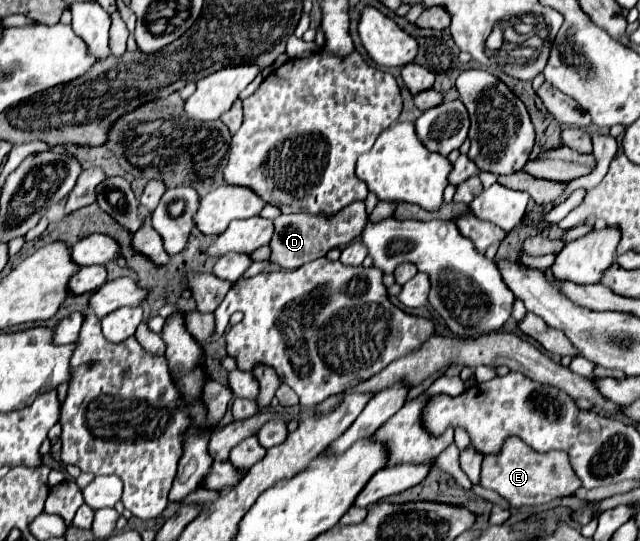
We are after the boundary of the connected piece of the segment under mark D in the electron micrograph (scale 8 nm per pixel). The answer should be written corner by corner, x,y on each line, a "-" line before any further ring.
352,203
352,207
340,211
336,219
312,219
312,215
304,213
282,213
274,219
274,235
270,239
270,263
282,269
298,269
304,263
324,257
334,247
346,247
360,237
366,225
366,217
368,215
364,211
364,203

